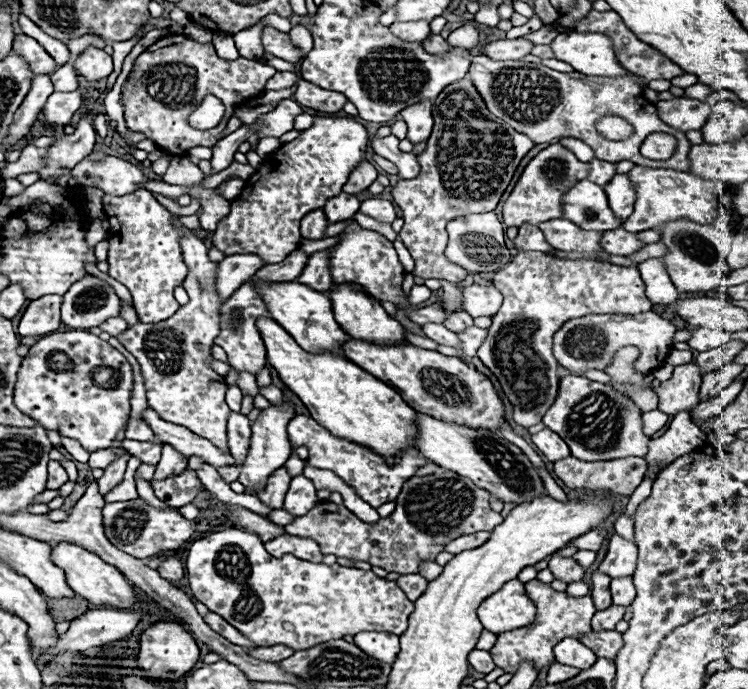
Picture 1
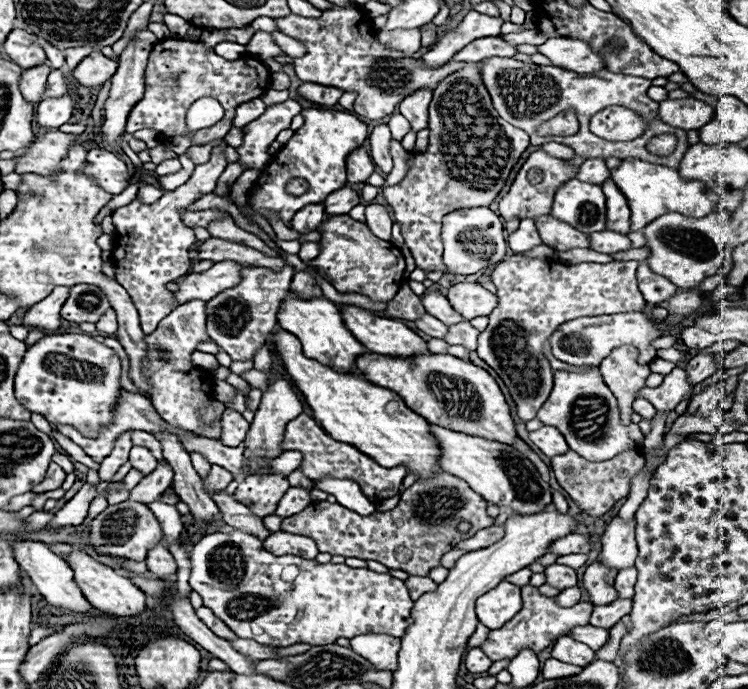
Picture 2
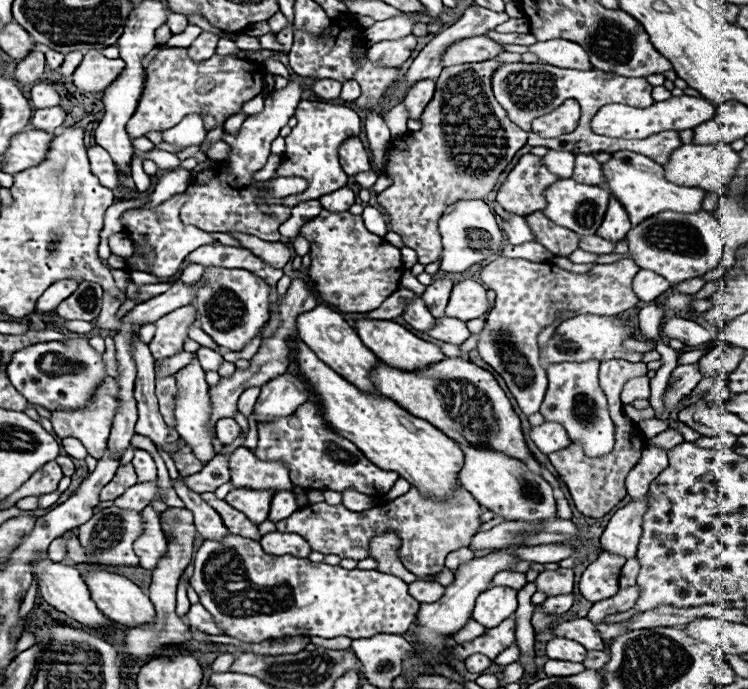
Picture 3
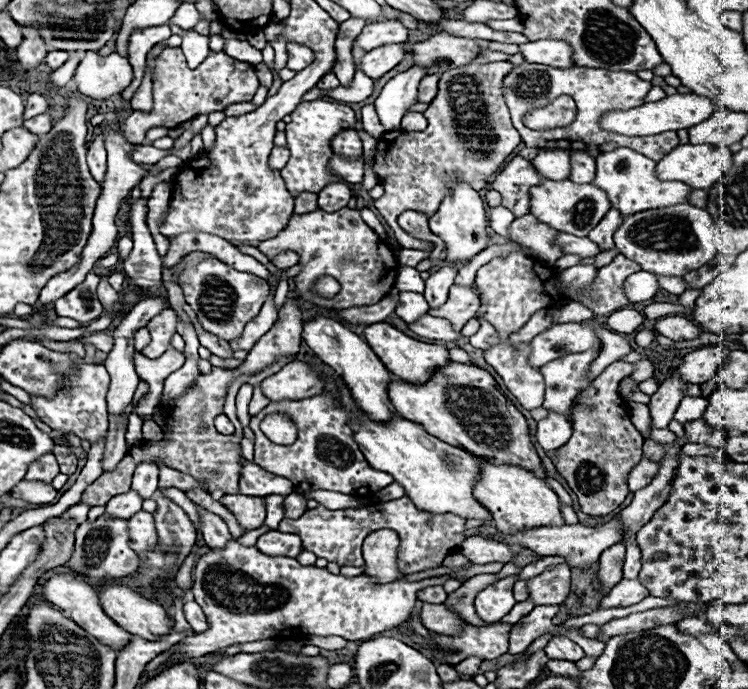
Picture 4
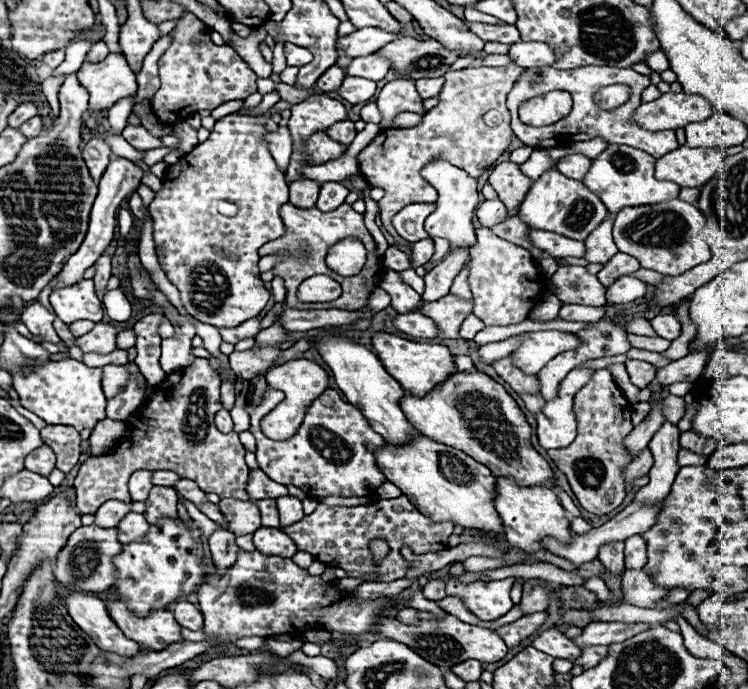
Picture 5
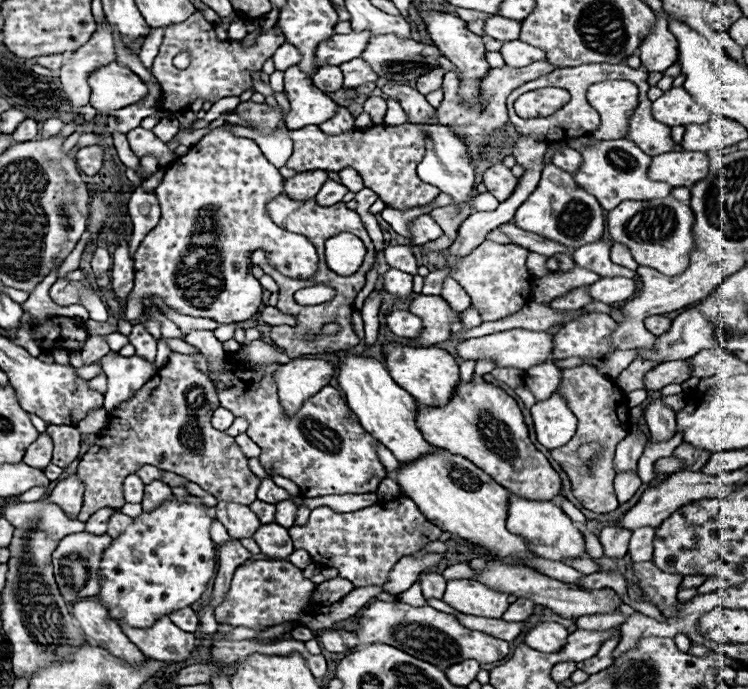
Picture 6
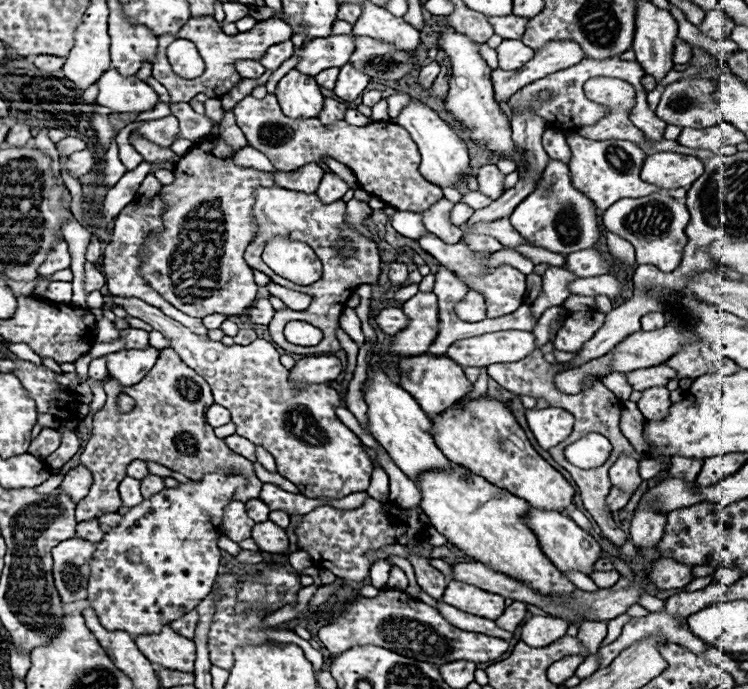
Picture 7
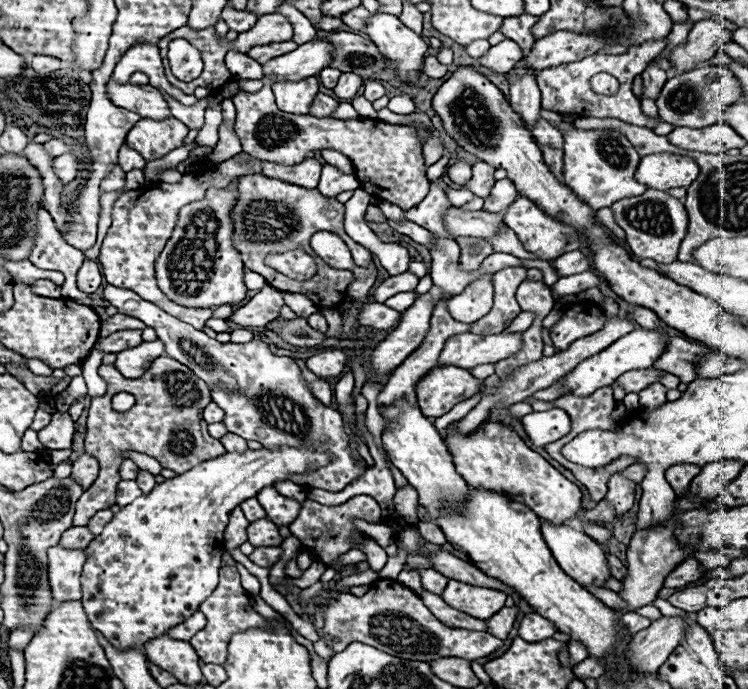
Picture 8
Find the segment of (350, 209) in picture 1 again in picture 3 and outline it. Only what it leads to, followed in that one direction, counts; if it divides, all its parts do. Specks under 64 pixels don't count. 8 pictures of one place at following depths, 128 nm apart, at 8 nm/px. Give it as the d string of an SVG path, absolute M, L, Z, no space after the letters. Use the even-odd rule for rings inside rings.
M344 186L344 188L320 198L320 204L328 212L344 212L354 204L354 192Z

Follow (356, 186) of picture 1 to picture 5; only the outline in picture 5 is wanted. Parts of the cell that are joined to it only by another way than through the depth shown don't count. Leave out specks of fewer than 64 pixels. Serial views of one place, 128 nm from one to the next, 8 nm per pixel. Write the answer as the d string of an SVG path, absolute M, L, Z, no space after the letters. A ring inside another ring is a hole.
M348 120L348 122L336 122L336 126L332 126L332 130L326 130L326 134L328 134L332 140L348 146L348 144L352 144L352 140L354 140L354 136L356 136L354 122L352 122L352 120Z

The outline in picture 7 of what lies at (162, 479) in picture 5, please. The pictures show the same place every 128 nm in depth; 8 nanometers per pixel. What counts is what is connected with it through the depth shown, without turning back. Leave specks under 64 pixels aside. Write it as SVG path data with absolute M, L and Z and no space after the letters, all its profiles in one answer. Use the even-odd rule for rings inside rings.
M136 460L136 462L132 462L130 466L128 466L128 476L132 476L132 478L146 478L150 472L148 472L148 466L146 466L146 462L144 460Z

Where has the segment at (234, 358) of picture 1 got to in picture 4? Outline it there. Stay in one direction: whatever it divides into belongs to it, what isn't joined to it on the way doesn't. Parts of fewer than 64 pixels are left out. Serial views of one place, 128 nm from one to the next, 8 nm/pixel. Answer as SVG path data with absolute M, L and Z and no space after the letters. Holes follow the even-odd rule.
M204 260L198 266L186 268L178 280L178 284L184 290L186 302L192 306L192 310L196 312L202 328L226 342L232 342L236 338L240 338L240 334L244 332L244 326L258 316L264 300L270 294L270 286L266 280L248 274L248 272L238 272L230 266L226 266L224 270L220 268L218 260Z

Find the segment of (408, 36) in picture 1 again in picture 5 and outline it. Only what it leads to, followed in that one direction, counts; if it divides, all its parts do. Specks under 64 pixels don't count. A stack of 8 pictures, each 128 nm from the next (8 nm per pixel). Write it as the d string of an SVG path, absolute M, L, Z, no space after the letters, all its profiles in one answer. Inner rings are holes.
M370 54L370 56L360 56L354 58L352 64L346 70L346 76L360 76L368 80L382 80L390 70L390 60L380 56L380 54Z

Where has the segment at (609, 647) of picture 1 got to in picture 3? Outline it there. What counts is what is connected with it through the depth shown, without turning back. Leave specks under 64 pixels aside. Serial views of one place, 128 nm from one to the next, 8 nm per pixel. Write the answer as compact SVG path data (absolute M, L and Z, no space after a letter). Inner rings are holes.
M576 618L570 622L562 622L552 632L556 636L572 638L572 640L580 642L586 650L602 650L604 648L600 632L596 630L596 626L588 618Z

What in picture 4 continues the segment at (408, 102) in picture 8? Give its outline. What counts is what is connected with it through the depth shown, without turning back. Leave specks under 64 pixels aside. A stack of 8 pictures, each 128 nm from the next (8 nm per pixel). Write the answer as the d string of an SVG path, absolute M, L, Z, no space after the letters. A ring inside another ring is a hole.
M408 112L408 114L402 118L402 130L422 132L424 128L426 128L426 118L424 118L424 114L420 114L420 112Z

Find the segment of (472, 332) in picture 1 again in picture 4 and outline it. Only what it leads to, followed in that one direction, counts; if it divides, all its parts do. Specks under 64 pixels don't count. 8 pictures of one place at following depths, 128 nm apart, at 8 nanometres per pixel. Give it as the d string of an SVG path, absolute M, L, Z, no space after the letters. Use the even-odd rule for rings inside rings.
M426 314L424 318L420 318L420 322L408 324L408 328L410 328L412 332L416 332L418 336L432 338L432 340L456 342L458 338L462 338L462 334L456 332L448 320L444 320L444 318L436 318L436 316L428 316L428 314Z

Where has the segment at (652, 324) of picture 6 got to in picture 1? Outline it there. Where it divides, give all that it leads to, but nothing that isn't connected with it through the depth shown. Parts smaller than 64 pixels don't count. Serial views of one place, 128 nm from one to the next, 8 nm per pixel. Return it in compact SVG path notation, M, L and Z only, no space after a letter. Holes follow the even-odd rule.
M696 328L692 332L692 338L688 340L690 348L696 352L704 352L704 350L714 350L716 346L722 346L724 342L728 342L730 336L728 332L722 330L706 330L706 328Z

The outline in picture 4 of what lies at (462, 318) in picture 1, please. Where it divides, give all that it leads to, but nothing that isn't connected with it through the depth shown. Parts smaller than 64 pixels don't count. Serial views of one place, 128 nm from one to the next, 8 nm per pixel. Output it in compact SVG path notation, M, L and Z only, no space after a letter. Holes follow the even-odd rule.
M442 266L436 274L426 280L424 298L428 300L430 308L440 308L448 300L448 290L454 286L454 278L458 274L456 266Z

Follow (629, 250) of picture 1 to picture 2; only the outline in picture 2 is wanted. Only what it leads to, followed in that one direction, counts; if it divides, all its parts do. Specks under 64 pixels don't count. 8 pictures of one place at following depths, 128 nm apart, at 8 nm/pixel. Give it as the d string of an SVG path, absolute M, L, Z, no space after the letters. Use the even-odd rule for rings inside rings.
M604 230L604 232L590 234L590 248L596 252L602 252L602 254L616 254L616 252L630 250L632 244L626 234Z

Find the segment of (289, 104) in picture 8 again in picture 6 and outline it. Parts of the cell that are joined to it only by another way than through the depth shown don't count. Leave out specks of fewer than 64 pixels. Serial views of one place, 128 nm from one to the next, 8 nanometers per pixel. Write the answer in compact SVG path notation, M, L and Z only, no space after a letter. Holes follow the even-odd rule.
M298 66L286 70L284 90L290 100L290 112L286 116L286 126L290 130L300 130L308 124L322 124L338 112L338 104L326 92L318 90Z

